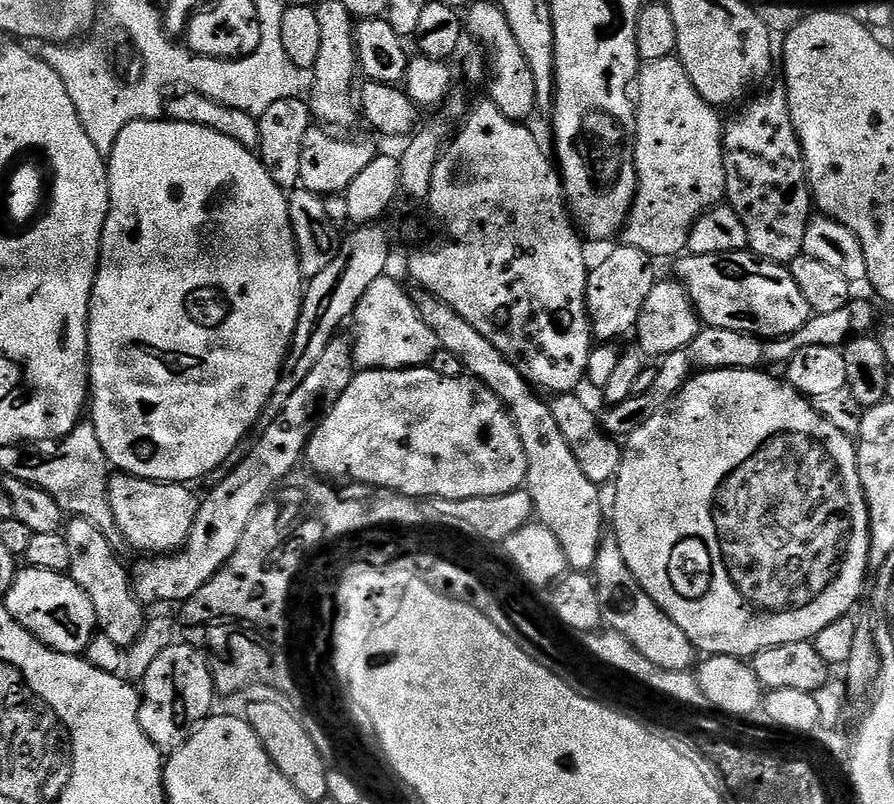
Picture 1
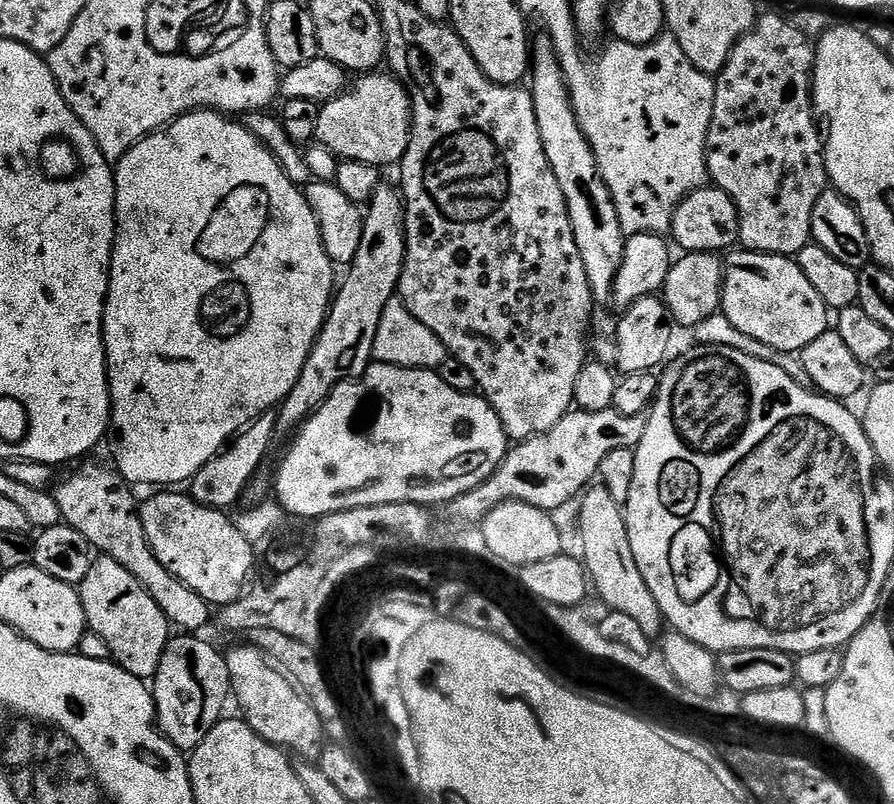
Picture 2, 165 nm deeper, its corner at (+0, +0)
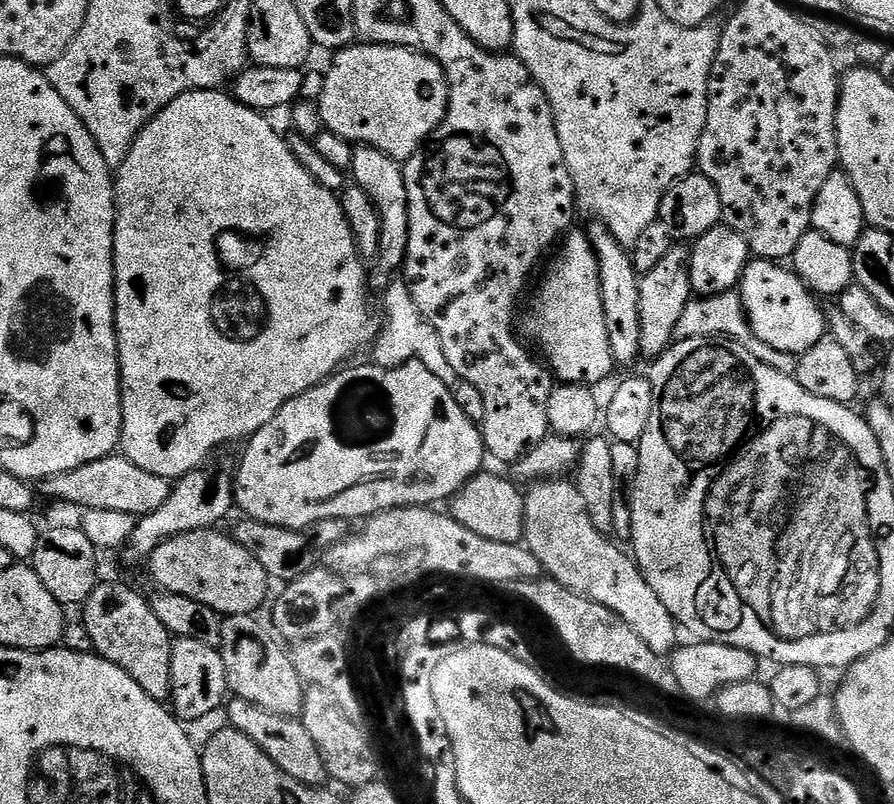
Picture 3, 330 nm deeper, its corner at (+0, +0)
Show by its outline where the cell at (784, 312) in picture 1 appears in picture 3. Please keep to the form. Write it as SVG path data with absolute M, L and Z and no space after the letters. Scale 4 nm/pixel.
M753 259L746 266L738 291L751 335L756 335L773 353L786 352L789 357L799 358L825 339L825 309L820 309L821 301L791 267L774 260Z

